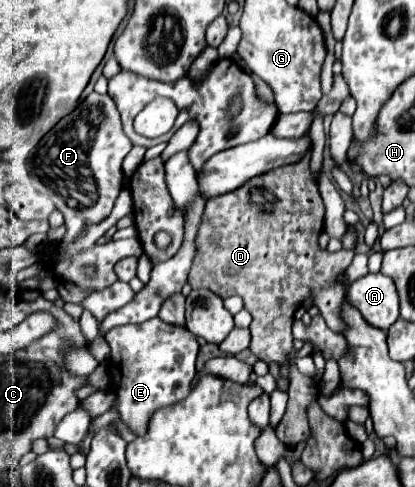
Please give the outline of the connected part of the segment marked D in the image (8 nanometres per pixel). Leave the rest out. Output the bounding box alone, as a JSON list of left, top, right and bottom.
[188,154,354,448]

